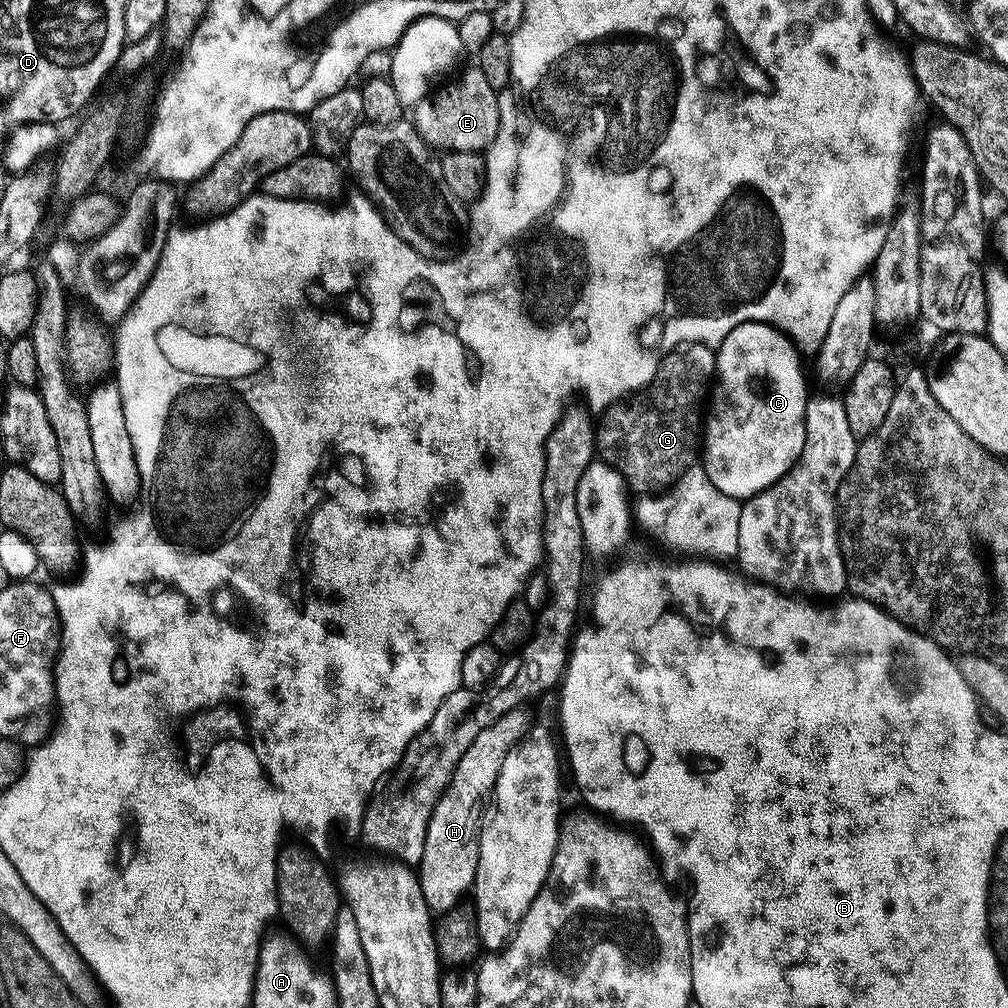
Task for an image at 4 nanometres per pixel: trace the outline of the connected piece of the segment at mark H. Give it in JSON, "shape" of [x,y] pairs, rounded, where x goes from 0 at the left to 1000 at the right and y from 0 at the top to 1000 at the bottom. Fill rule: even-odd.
{"shape":[[[520,702],[506,704],[478,728],[470,736],[466,736],[466,744],[458,748],[446,776],[429,805],[429,811],[423,823],[419,851],[415,858],[415,872],[421,894],[430,906],[444,907],[460,888],[465,888],[472,874],[474,851],[476,850],[476,826],[478,814],[482,810],[480,797],[489,793],[494,768],[498,764],[498,756],[502,756],[502,748],[523,729],[526,721],[523,705]]]}

